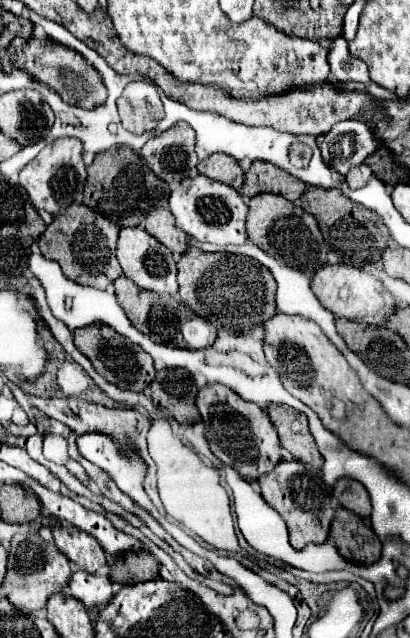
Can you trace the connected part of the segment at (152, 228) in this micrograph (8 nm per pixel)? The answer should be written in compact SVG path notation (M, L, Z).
M158 207L154 211L150 211L146 215L146 223L144 223L144 229L156 237L162 245L166 245L176 257L186 253L188 249L188 243L186 243L186 233L182 233L176 225L174 225L174 215L164 209L164 207Z

